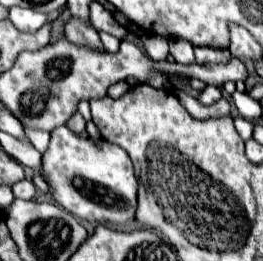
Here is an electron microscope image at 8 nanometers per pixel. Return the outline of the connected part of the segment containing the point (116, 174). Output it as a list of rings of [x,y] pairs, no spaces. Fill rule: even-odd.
[[[56,127],[48,151],[42,155],[42,175],[54,187],[56,201],[78,219],[104,225],[126,225],[136,219],[138,181],[126,151],[114,143],[94,145],[88,137]]]

